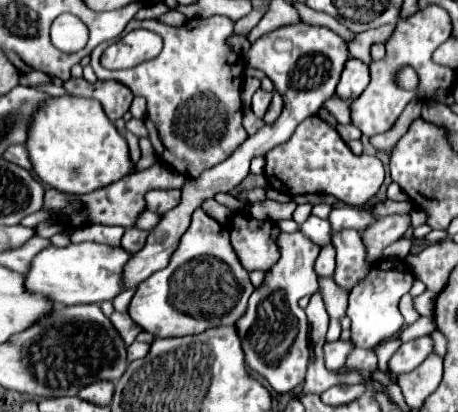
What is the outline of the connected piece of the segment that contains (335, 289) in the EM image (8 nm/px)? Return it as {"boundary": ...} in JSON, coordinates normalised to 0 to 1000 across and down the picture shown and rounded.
{"boundary":[[[694,672],[697,704],[707,726],[712,755],[721,760],[721,799],[716,799],[716,828],[742,823],[742,769],[755,765],[755,726],[760,711],[742,692],[729,687],[721,672]]]}

